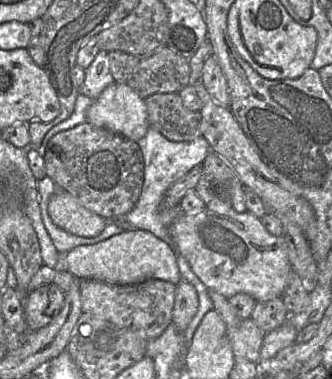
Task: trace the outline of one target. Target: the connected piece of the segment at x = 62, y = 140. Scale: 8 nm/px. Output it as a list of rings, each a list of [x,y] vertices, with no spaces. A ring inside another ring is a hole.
[[[83,123],[75,126],[74,128],[61,131],[49,140],[43,159],[45,163],[46,176],[50,177],[54,181],[58,189],[69,192],[82,206],[91,212],[101,216],[105,220],[116,219],[126,215],[134,208],[140,197],[144,183],[144,158],[141,149],[137,142],[134,142],[133,140],[130,140],[111,130],[97,127],[89,123]]]

